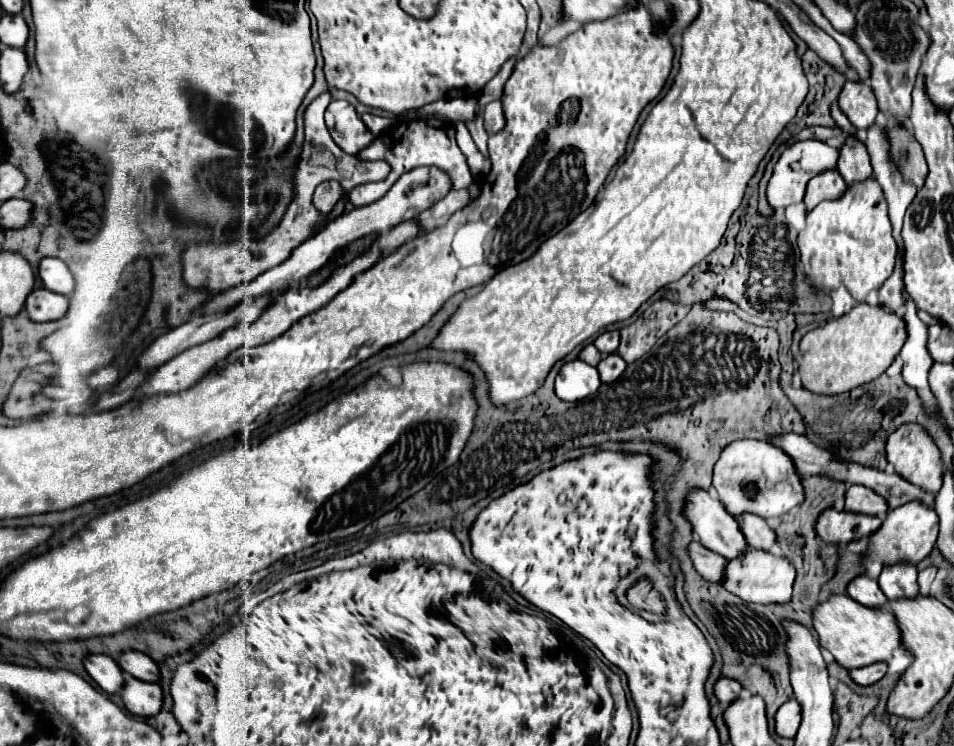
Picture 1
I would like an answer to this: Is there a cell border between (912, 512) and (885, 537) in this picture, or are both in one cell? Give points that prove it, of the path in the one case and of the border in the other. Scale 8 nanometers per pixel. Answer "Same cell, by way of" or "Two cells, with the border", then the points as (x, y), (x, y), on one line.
Same cell, by way of (889, 526)

